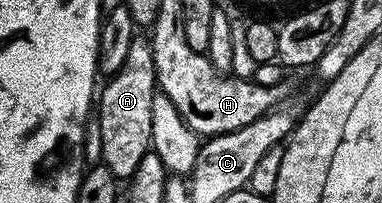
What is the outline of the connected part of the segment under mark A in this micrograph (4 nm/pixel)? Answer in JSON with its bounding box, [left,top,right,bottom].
[96,38,159,182]

